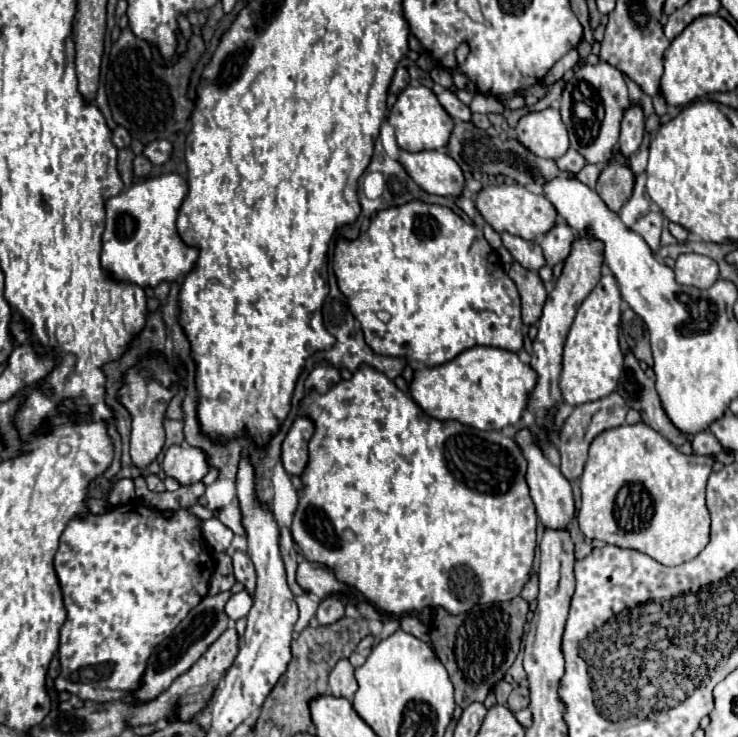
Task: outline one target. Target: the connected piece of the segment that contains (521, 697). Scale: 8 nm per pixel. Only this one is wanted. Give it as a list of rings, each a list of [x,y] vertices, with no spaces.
[[[520,683],[508,697],[508,709],[512,713],[520,711],[520,709],[526,709],[528,707],[528,685],[526,683]]]

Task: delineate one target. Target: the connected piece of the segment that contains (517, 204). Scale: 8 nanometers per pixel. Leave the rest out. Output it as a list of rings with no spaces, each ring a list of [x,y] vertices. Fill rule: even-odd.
[[[516,183],[482,189],[476,199],[476,205],[478,205],[478,211],[482,213],[484,221],[488,225],[492,225],[498,233],[508,231],[508,233],[518,235],[528,241],[536,239],[538,235],[548,233],[548,229],[552,229],[552,225],[556,225],[556,219],[558,219],[556,209],[552,209],[552,203],[544,195],[530,193],[526,187],[516,185]]]

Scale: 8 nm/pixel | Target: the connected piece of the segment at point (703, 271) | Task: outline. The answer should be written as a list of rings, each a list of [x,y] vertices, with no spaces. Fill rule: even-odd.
[[[686,253],[676,259],[674,273],[676,273],[676,281],[680,285],[710,289],[718,279],[718,265],[710,257]]]

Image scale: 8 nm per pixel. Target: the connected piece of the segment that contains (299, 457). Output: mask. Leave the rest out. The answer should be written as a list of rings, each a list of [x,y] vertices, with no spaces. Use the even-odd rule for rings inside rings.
[[[296,417],[286,439],[282,441],[282,465],[286,473],[300,475],[308,461],[308,441],[314,433],[314,425],[306,417]]]

